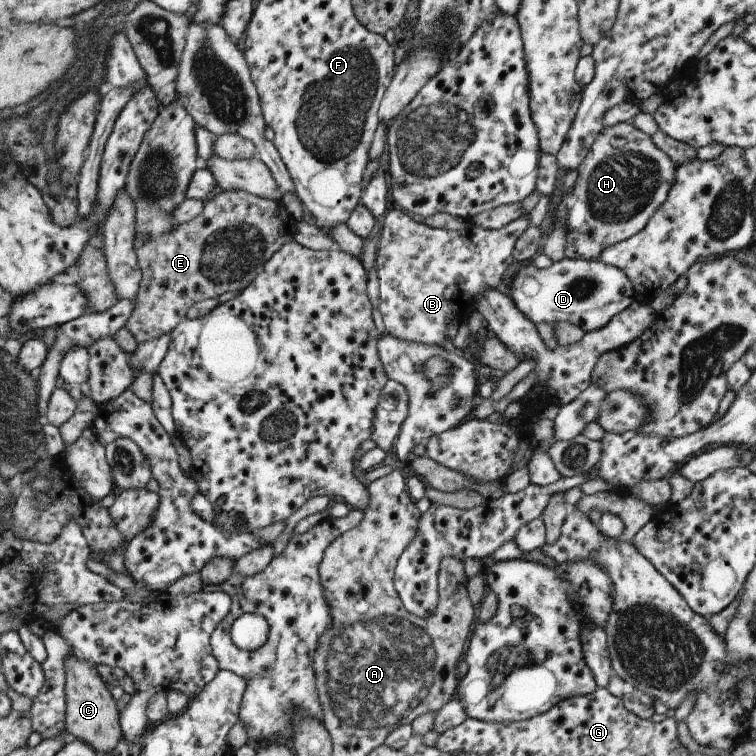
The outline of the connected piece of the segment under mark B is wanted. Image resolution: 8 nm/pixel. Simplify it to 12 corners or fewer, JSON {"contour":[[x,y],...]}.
{"contour":[[385,213],[384,332],[447,347],[513,264],[519,217],[485,230]]}

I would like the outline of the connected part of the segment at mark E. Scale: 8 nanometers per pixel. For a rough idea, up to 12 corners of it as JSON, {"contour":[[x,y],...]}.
{"contour":[[221,190],[135,249],[124,326],[170,334],[292,240],[279,200]]}

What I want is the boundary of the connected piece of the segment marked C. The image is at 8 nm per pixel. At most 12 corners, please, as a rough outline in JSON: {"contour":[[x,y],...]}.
{"contour":[[65,660],[65,729],[94,753],[122,732],[95,666]]}

